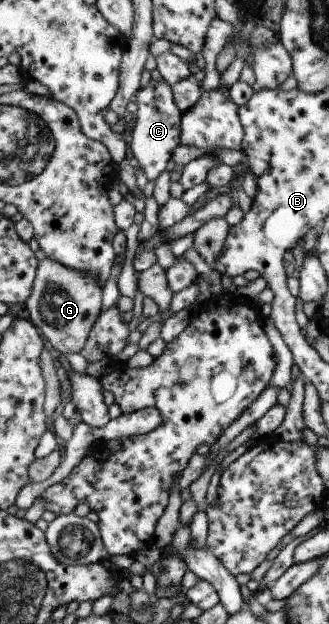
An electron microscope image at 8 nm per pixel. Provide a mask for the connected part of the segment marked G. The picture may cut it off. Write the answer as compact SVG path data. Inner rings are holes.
M47 257L40 262L33 293L26 304L26 308L29 313L29 320L41 330L45 339L49 340L49 343L61 353L62 357L83 351L89 341L92 329L102 314L101 294L103 294L103 290L98 284L96 276L66 268L63 264Z

